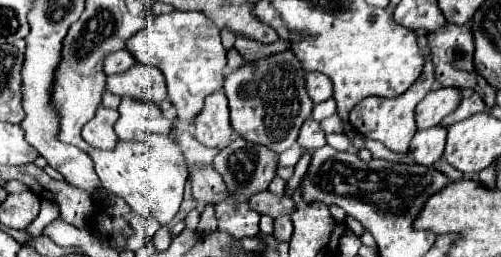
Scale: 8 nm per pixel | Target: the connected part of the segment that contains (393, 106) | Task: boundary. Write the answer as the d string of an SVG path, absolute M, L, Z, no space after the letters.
M416 31L416 43L418 43L418 47L420 47L420 51L424 55L424 71L416 79L416 83L408 91L404 91L402 95L398 95L394 99L382 99L378 95L370 95L370 97L362 99L362 103L358 103L350 111L350 123L352 123L352 127L356 131L360 131L362 135L366 135L368 139L376 139L376 141L384 143L390 151L400 153L400 155L408 153L410 139L418 131L416 119L414 119L416 103L422 101L426 93L430 93L432 83L434 83L434 65L432 65L432 51L430 51L430 45L428 45L428 31Z

